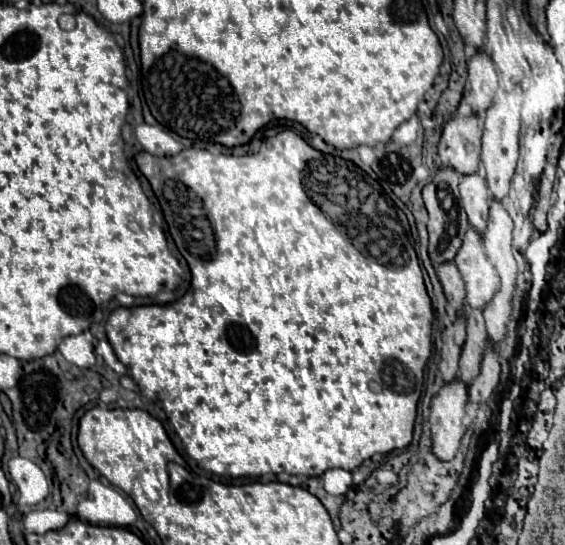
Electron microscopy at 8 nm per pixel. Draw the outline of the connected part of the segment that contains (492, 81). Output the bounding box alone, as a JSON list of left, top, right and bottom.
[464,52,498,116]

